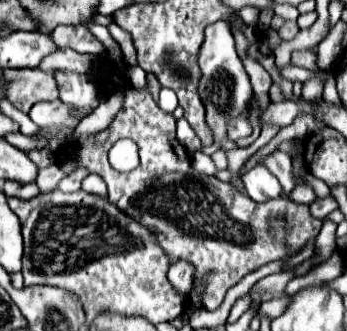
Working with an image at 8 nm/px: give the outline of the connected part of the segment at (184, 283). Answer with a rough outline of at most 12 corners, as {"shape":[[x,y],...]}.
{"shape":[[175,261],[169,281],[183,295],[190,295],[191,265]]}

